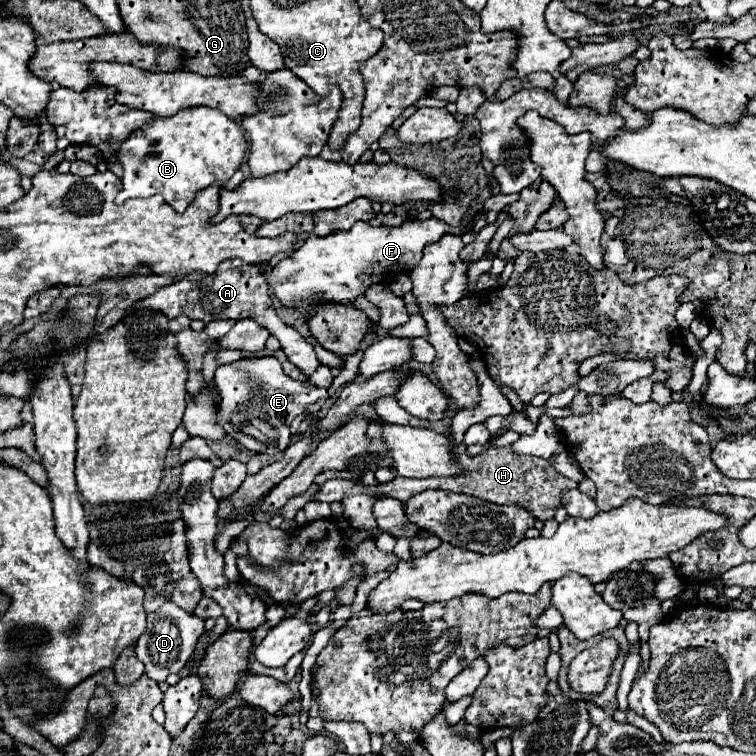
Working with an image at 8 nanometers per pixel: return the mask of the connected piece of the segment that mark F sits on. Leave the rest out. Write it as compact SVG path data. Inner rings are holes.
M431 217L427 221L407 221L399 227L373 227L367 221L357 221L349 231L335 231L327 237L309 235L293 255L271 269L269 285L283 305L299 309L313 307L319 301L351 303L371 283L387 283L397 273L409 273L419 263L423 247L439 241L447 231L463 233L465 227L451 229L447 223Z

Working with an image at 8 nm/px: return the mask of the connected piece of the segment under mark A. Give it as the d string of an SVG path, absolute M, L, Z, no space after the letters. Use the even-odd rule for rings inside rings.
M227 259L225 263L217 267L213 275L203 275L203 273L185 275L183 279L175 281L173 285L163 287L155 291L153 295L141 299L139 307L161 311L163 315L167 315L167 319L173 319L183 313L189 319L201 319L203 323L209 323L215 319L235 319L237 321L245 317L253 317L257 323L261 323L261 327L265 327L271 335L275 335L281 341L281 349L285 351L287 359L293 365L297 365L307 377L313 375L315 369L319 367L319 361L315 357L311 343L277 317L271 295L269 295L269 285L265 277L261 275L261 267L249 265L243 259Z

